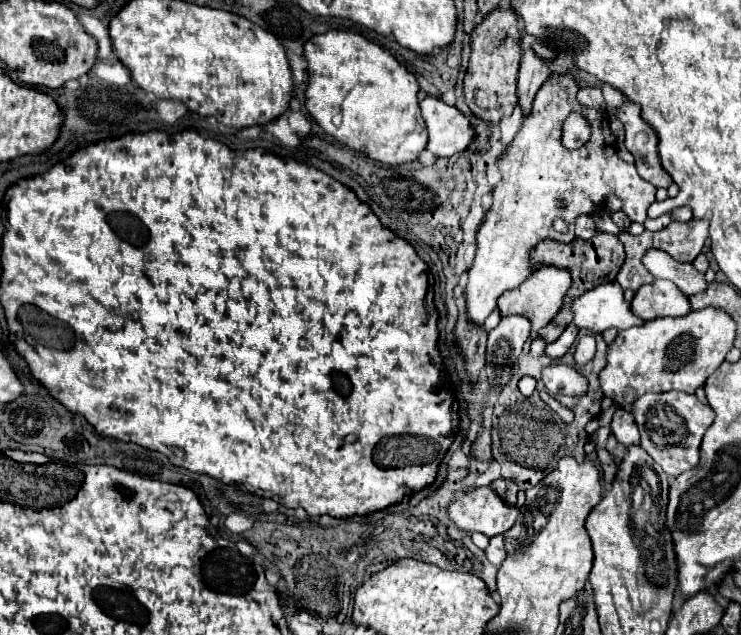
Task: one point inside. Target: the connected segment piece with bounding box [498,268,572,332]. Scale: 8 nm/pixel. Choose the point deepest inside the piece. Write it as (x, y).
(538, 298)

